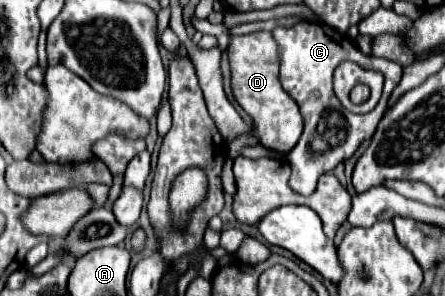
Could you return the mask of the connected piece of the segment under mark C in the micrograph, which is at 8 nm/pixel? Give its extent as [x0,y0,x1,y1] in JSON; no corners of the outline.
[273,21,401,195]

